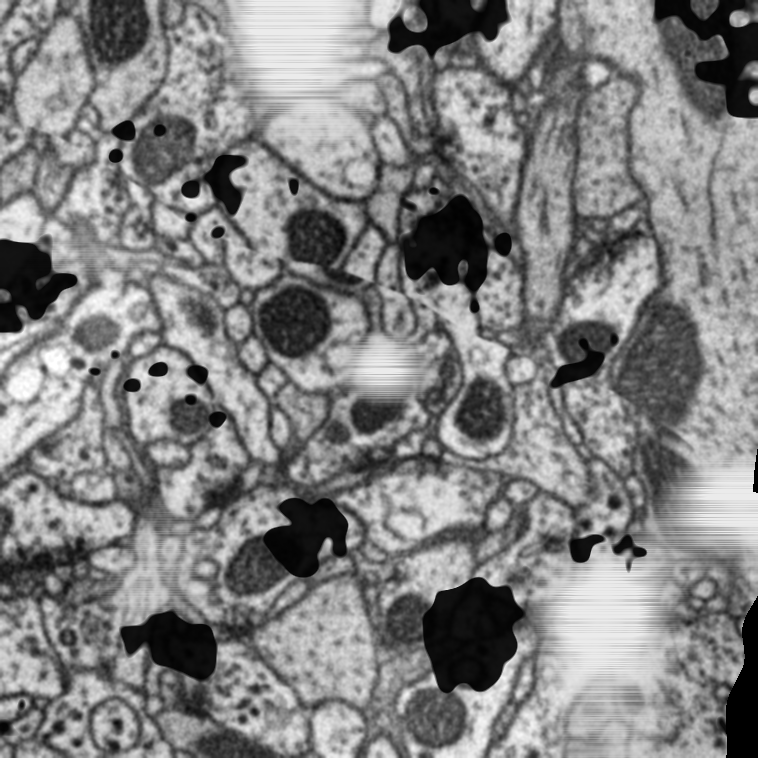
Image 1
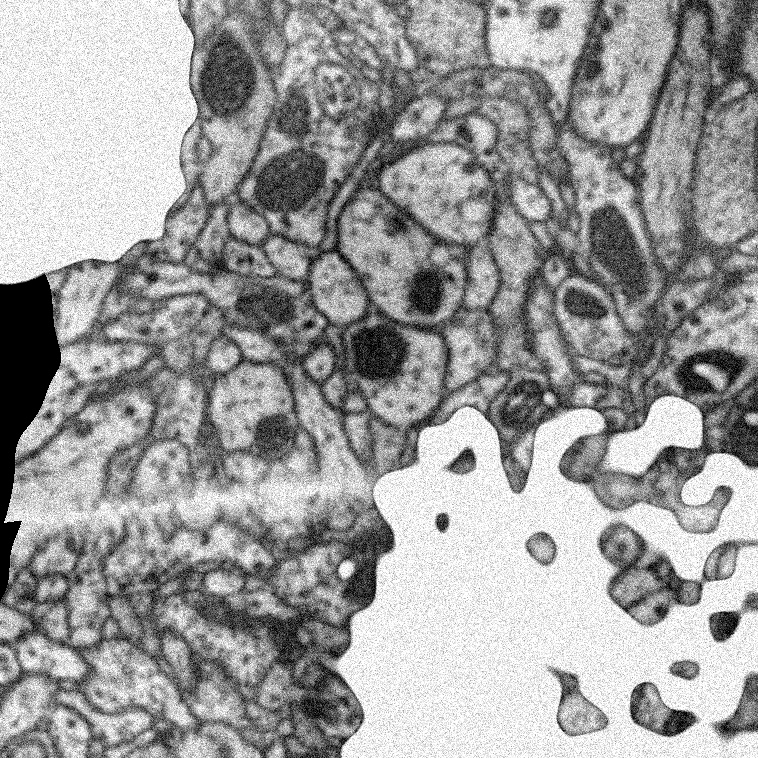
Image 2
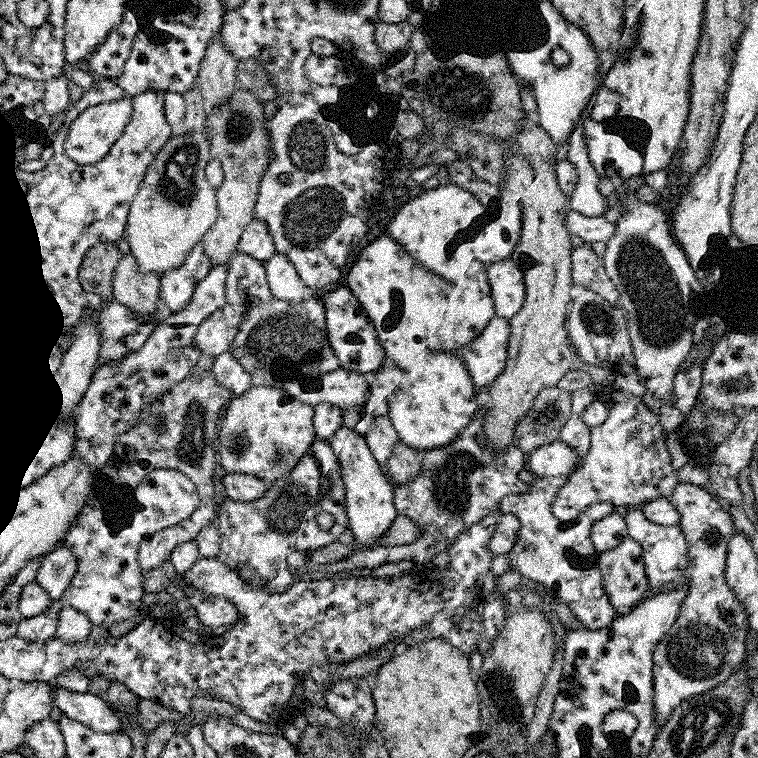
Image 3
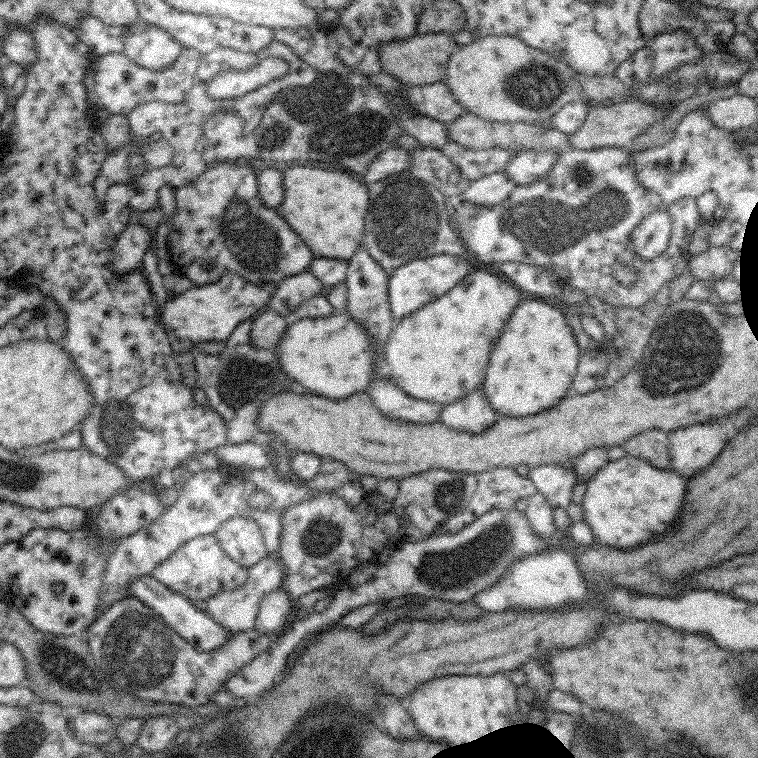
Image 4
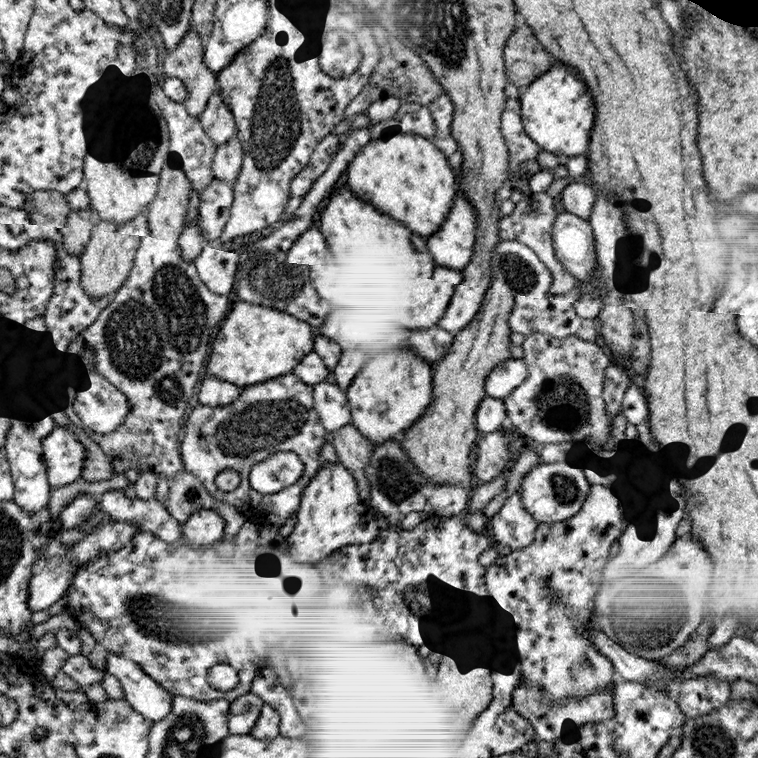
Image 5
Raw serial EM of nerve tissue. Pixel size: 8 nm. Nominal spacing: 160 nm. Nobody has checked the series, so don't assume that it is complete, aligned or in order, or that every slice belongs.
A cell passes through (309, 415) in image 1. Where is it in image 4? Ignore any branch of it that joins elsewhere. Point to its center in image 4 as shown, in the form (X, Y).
(267, 328)

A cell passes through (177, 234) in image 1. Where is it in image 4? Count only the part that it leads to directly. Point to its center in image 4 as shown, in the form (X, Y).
(527, 168)

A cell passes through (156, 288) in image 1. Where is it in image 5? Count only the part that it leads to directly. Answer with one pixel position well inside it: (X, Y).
(330, 514)

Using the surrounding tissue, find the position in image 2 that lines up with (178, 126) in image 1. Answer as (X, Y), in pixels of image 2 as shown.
(294, 164)

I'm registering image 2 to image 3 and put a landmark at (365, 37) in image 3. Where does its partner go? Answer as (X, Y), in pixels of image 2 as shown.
(350, 1)

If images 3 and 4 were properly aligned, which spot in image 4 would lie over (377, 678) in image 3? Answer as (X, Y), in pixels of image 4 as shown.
(62, 339)

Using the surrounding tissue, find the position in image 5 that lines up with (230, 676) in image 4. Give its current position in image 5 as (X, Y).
(690, 530)

